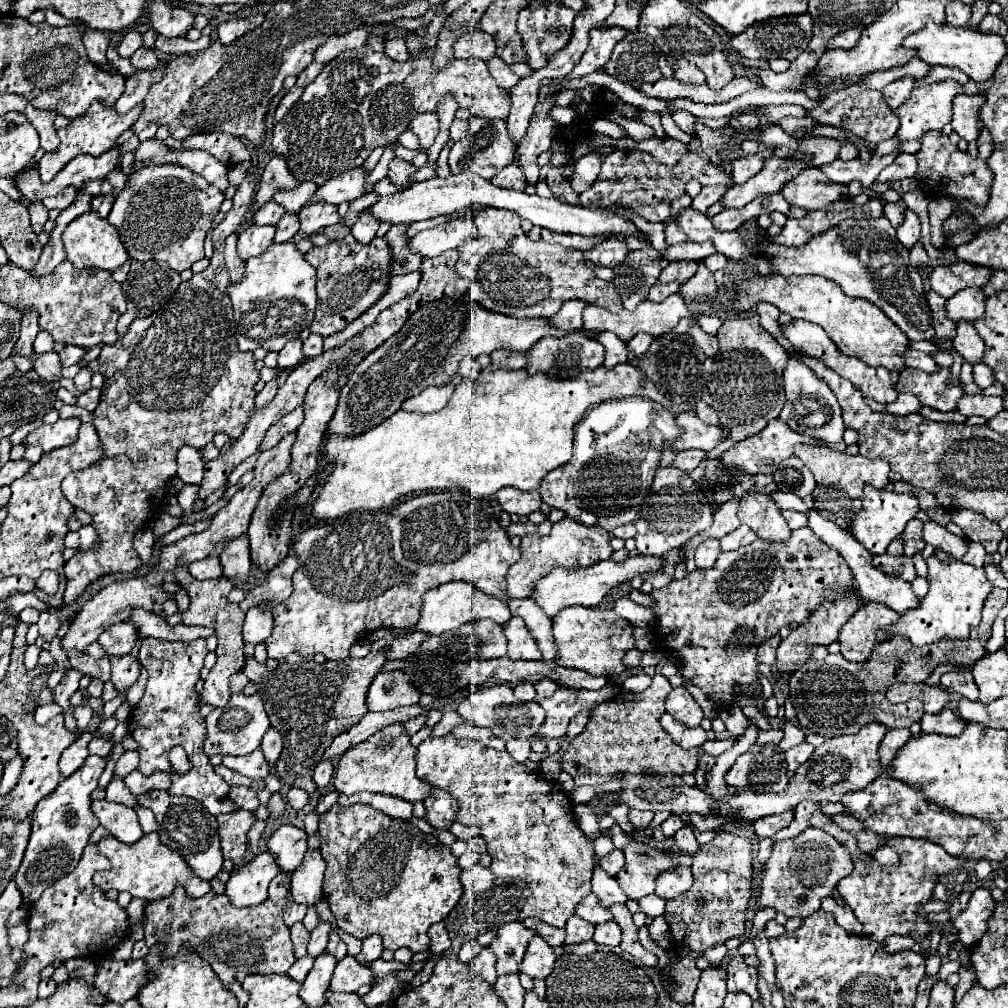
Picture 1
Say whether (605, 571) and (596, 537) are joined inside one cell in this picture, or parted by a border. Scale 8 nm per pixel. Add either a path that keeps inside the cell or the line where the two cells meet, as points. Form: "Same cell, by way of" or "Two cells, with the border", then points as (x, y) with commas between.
Two cells, with the border (532, 597), (536, 584), (544, 576), (547, 576), (555, 567), (566, 567), (569, 569), (587, 568), (588, 566), (599, 564), (600, 562), (610, 559)

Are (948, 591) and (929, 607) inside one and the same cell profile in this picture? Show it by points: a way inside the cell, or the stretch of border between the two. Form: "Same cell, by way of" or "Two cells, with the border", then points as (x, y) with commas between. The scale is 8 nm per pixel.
Same cell, by way of (939, 597)

